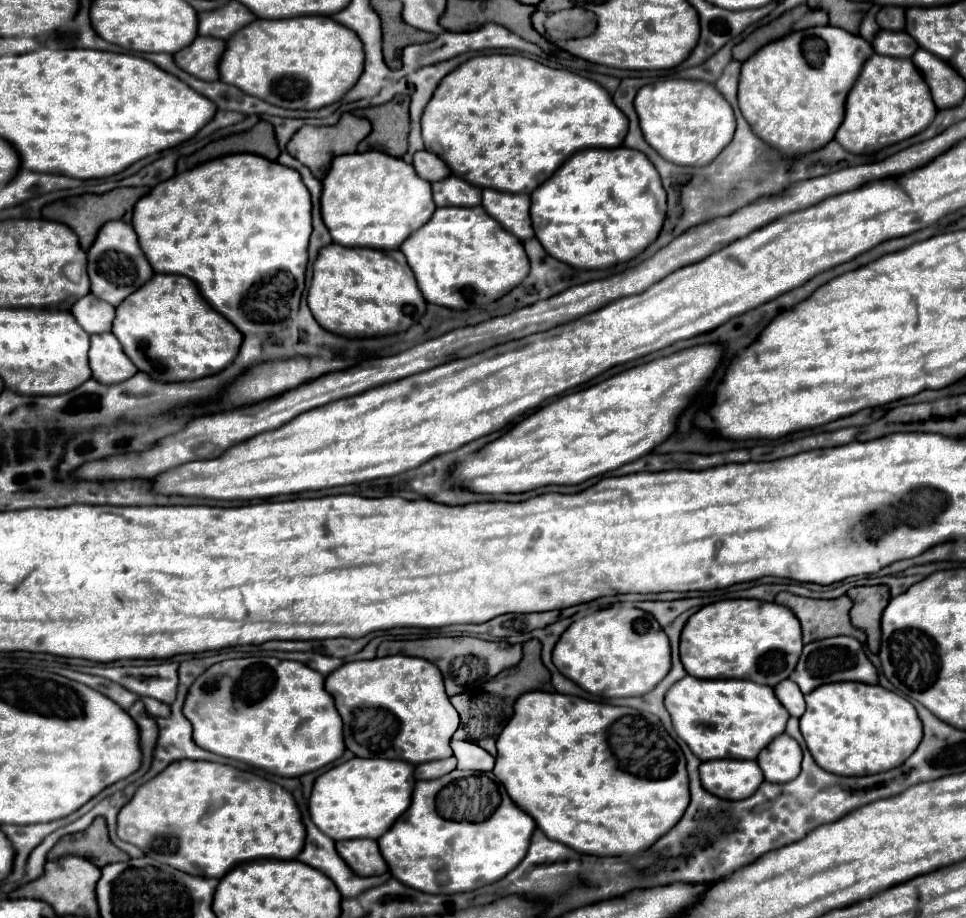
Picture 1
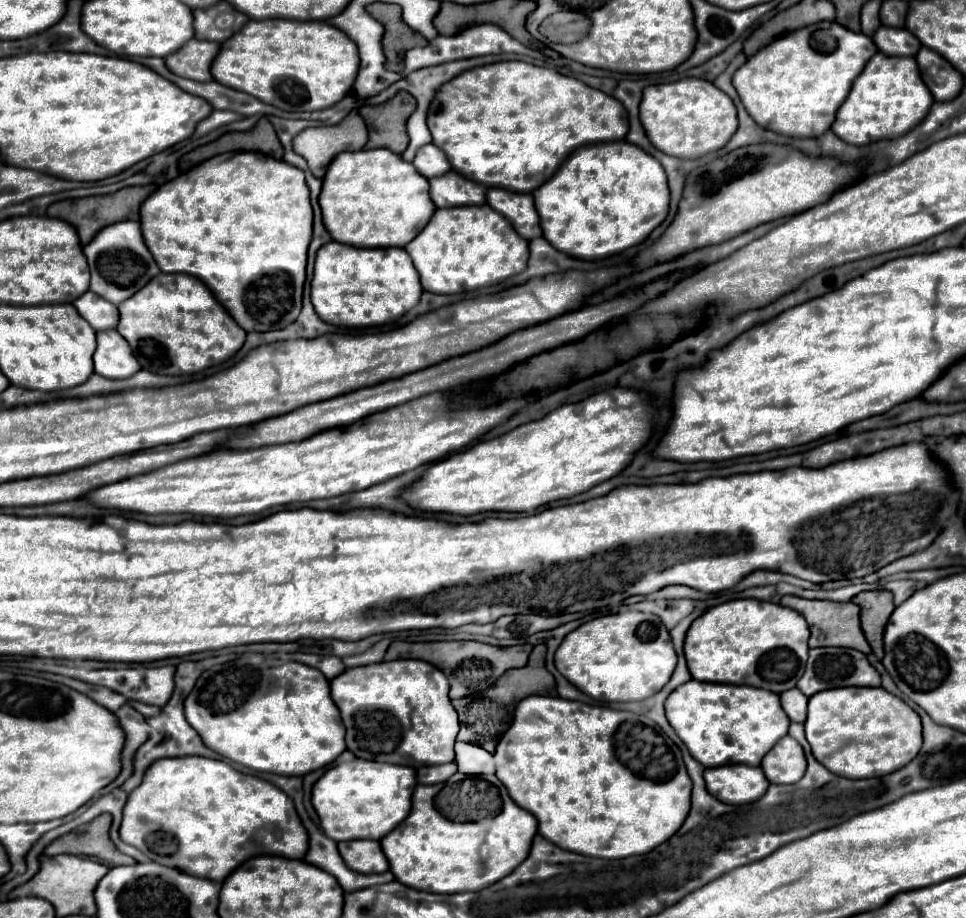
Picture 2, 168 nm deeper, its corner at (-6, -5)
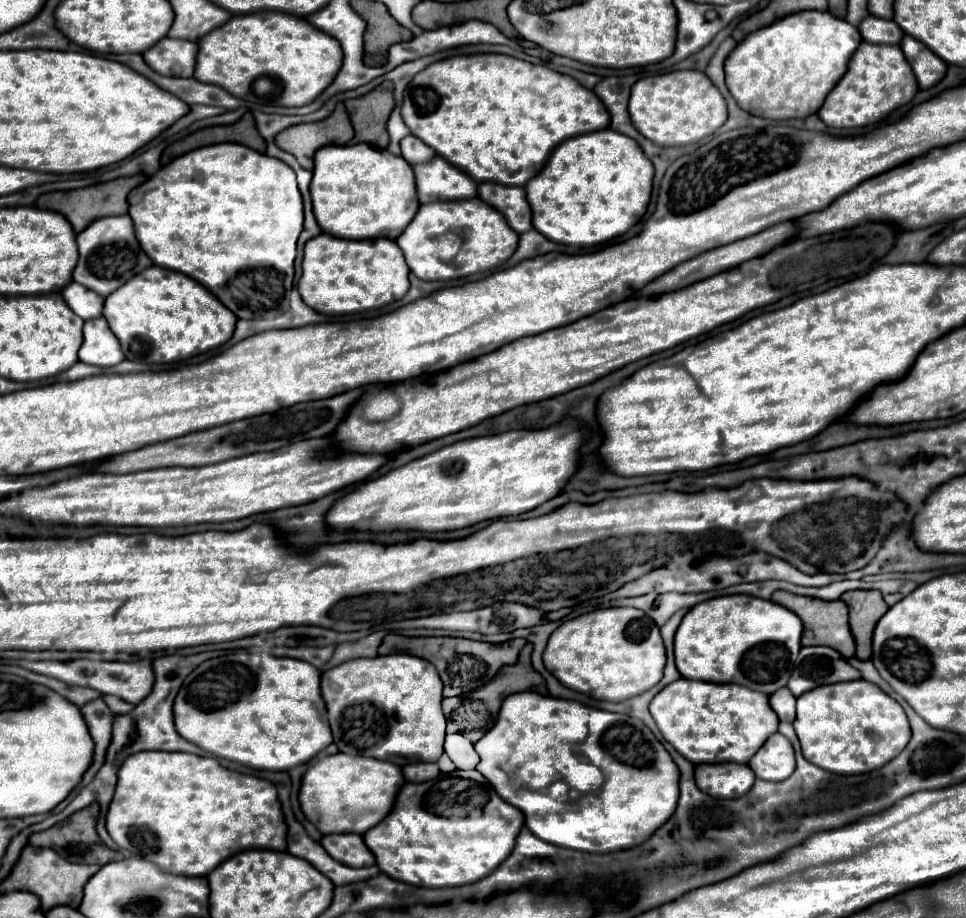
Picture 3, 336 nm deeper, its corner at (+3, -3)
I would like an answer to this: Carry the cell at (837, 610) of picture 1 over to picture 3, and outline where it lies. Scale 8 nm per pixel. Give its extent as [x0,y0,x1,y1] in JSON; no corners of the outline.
[771,591,855,659]

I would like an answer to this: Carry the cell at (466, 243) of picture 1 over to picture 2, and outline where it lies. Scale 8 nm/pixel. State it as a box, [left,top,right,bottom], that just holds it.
[404,205,528,295]

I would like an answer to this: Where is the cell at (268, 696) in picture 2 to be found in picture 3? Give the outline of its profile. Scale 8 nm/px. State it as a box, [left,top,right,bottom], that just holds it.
[175,649,333,771]

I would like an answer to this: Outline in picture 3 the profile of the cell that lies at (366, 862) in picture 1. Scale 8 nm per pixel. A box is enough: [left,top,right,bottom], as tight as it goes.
[321,833,375,865]

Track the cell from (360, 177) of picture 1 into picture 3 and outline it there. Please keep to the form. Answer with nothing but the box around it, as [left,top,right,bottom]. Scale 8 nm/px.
[311,143,419,239]

